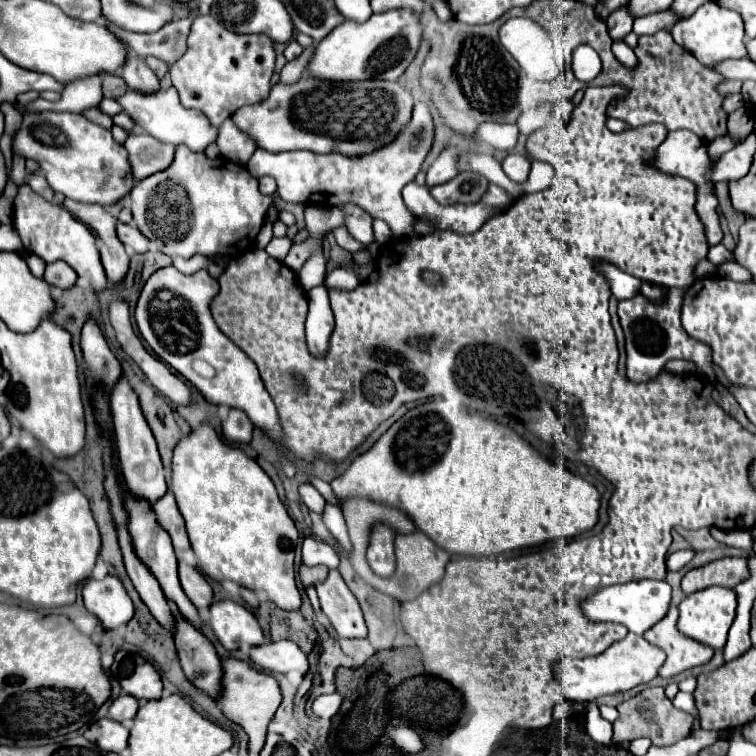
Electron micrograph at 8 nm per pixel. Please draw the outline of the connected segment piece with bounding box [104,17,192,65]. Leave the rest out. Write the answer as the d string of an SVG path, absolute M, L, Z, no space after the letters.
M182 17L176 19L168 25L164 25L160 31L156 33L148 33L148 35L140 35L140 33L126 33L122 29L118 29L116 25L110 25L110 21L104 21L106 27L112 29L112 33L116 33L116 37L120 37L120 41L124 41L132 53L136 53L138 57L160 57L164 63L174 65L186 49L186 39L190 33L190 25L192 25L192 17Z

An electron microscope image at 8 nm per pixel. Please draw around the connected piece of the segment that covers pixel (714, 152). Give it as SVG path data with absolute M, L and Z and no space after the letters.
M724 135L724 137L716 137L706 147L708 147L708 157L714 163L714 161L722 157L722 153L726 153L726 151L730 151L734 147L734 141L728 135Z

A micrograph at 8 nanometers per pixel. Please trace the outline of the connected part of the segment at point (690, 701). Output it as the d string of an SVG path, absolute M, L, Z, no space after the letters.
M678 693L676 697L674 697L674 707L676 709L682 709L682 711L688 711L688 713L692 713L692 716L695 718L693 731L700 728L700 720L696 707L694 707L694 697L690 695L690 693Z

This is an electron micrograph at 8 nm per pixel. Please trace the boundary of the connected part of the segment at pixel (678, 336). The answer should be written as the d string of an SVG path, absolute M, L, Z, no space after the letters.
M668 289L666 301L662 305L648 303L644 297L632 297L618 303L618 317L620 325L626 335L626 377L636 383L652 381L658 377L666 363L672 359L690 359L694 361L704 373L712 373L714 365L710 361L708 345L688 337L688 333L680 325L680 303L682 303L682 289Z

